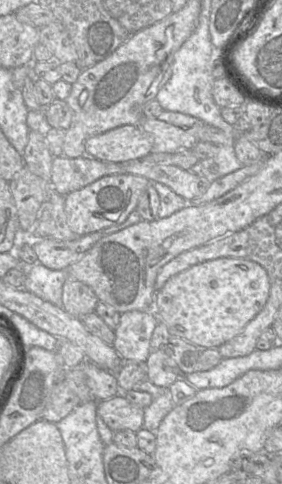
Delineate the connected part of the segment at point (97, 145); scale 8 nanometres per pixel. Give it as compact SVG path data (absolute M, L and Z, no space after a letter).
M123 125L93 135L85 142L85 153L113 163L142 159L152 152L152 141L139 125Z

